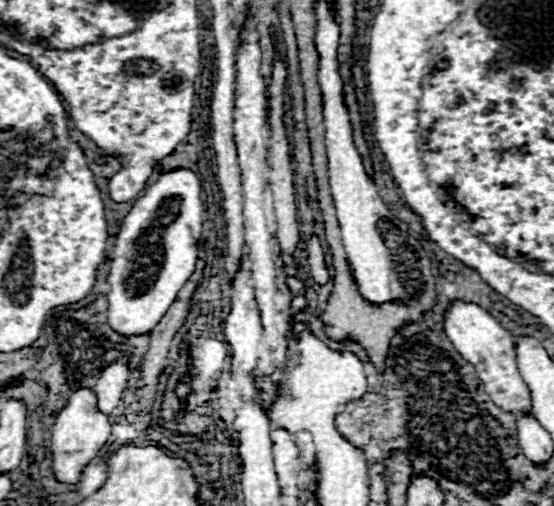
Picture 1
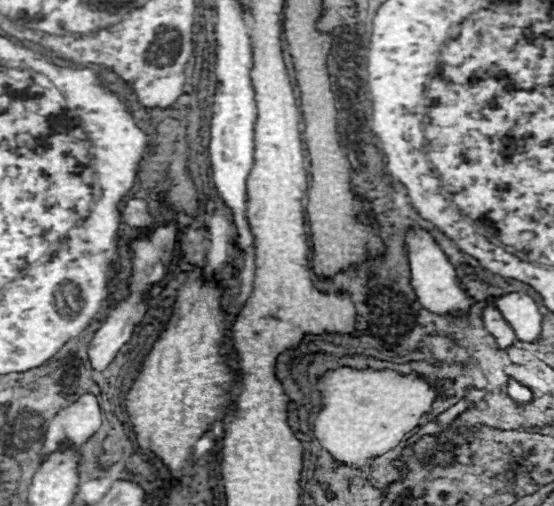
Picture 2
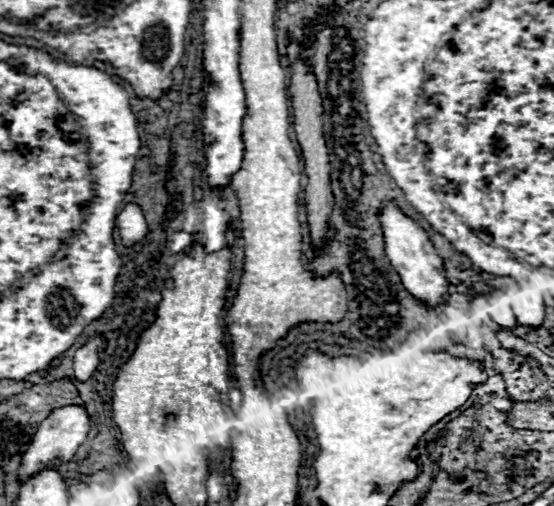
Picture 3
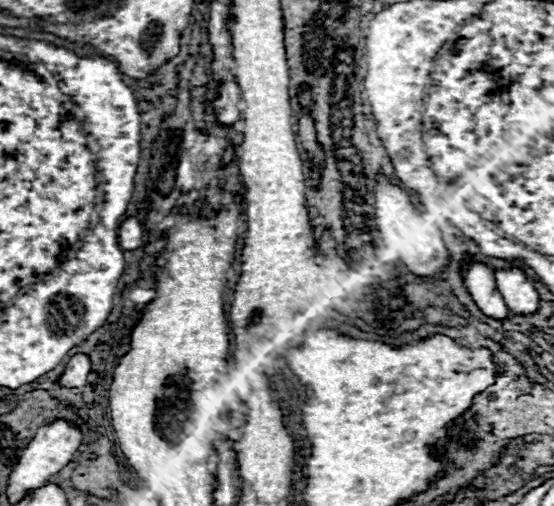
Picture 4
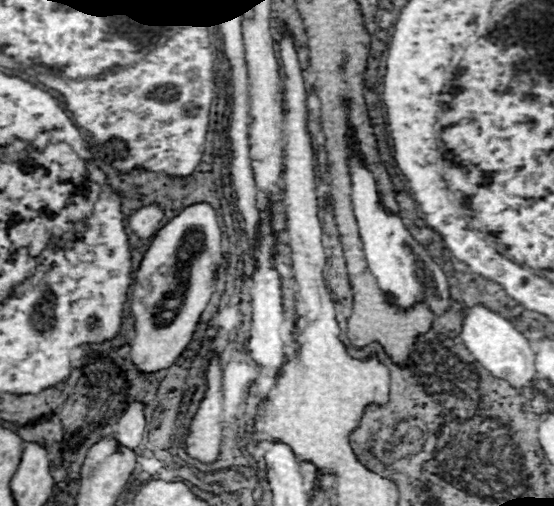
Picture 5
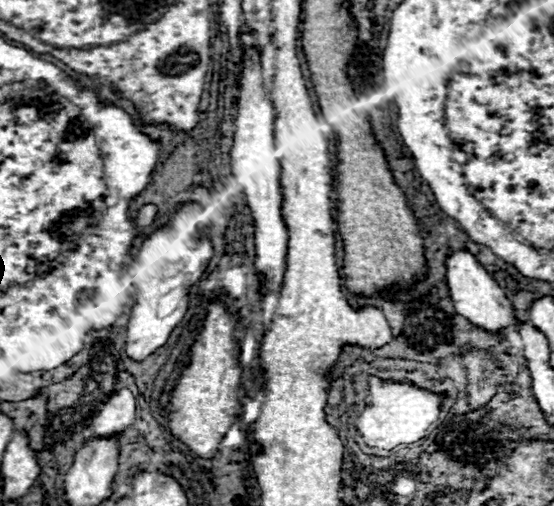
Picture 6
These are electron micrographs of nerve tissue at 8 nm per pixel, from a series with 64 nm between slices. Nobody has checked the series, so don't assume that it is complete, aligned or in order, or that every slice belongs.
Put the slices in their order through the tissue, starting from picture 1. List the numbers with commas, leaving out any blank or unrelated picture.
1, 5, 6, 2, 3, 4

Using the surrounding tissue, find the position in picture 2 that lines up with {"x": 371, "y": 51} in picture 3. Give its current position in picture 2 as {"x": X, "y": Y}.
{"x": 378, "y": 48}

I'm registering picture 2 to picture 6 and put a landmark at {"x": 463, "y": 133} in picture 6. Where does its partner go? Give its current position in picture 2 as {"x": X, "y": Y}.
{"x": 436, "y": 136}

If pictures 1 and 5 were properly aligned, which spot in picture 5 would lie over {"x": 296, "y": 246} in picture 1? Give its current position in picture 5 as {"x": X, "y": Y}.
{"x": 319, "y": 269}

